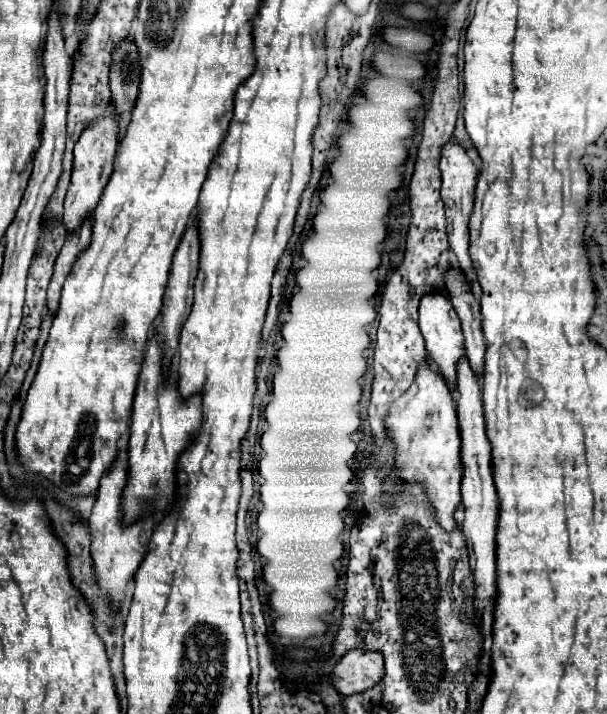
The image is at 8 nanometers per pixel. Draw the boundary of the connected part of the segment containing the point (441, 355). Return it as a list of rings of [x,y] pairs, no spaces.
[[[437,290],[437,292],[425,294],[421,298],[419,326],[421,326],[421,334],[425,338],[425,346],[427,346],[431,360],[439,366],[441,374],[447,380],[455,382],[455,366],[457,366],[459,358],[465,356],[465,346],[463,346],[463,334],[461,334],[459,318],[457,318],[457,314],[455,314],[455,310],[453,310],[453,306],[445,294],[439,294],[439,290]]]

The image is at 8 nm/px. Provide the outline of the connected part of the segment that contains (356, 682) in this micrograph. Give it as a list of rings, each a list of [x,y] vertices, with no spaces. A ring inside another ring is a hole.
[[[359,648],[349,650],[333,668],[333,678],[343,696],[369,690],[383,678],[383,654],[365,652]]]

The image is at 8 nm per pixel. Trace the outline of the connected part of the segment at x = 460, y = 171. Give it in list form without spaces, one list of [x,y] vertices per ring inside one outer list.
[[[451,138],[443,148],[441,148],[441,158],[439,158],[439,172],[443,178],[441,184],[441,198],[445,202],[445,212],[447,212],[447,234],[449,234],[449,248],[453,250],[459,268],[467,274],[467,280],[475,280],[473,274],[473,264],[469,258],[469,230],[467,230],[467,220],[471,214],[471,206],[473,206],[473,190],[475,190],[475,182],[477,182],[477,168],[473,164],[473,160],[467,156],[467,150],[455,140]]]

